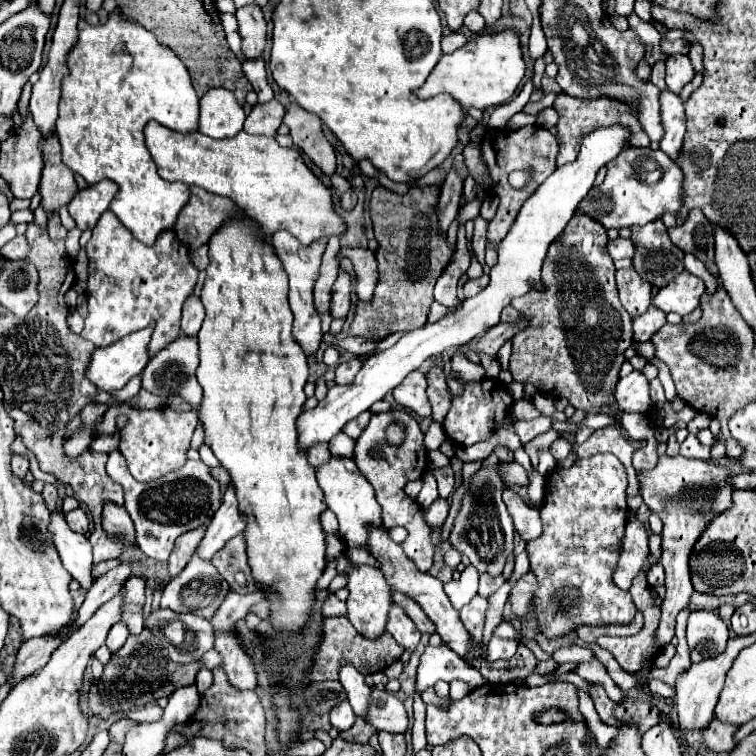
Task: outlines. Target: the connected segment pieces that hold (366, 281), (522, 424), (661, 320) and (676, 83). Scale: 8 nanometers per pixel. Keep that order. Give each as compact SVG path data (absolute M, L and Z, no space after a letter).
M341 248L337 254L338 261L343 257L349 257L355 269L355 294L360 300L369 301L377 285L375 255L369 249Z
M537 417L533 421L519 421L519 423L515 423L515 431L519 433L522 444L529 443L537 435L549 431L551 427L553 427L553 421L549 417Z
M649 307L647 313L643 313L641 317L633 319L633 333L635 333L635 341L651 341L653 333L659 331L665 325L665 313L659 311L657 307Z
M671 55L667 59L667 89L675 95L695 77L695 69L687 55Z

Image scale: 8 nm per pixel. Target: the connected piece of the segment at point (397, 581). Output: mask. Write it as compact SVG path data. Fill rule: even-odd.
M371 529L371 531L369 531L369 541L371 541L371 555L381 563L381 571L383 571L387 583L389 583L393 589L397 589L397 591L409 595L413 601L417 601L417 603L421 605L421 609L425 611L425 615L433 621L435 633L441 637L441 641L443 641L449 649L453 649L455 653L459 653L459 657L463 657L465 661L469 661L471 667L477 667L479 661L485 661L487 655L485 655L485 645L483 645L483 643L479 643L479 649L477 649L475 653L471 653L473 647L475 647L475 641L473 641L473 637L467 633L463 621L459 621L459 613L453 609L449 597L445 595L443 583L441 583L437 577L419 571L419 569L415 567L415 563L405 557L401 545L395 543L395 541L391 541L391 537L389 537L387 531L383 531L383 529Z

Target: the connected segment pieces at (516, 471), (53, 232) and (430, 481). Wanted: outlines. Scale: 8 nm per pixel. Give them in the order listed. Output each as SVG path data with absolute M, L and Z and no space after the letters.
M509 463L505 469L505 481L507 481L507 487L509 485L515 485L517 481L529 481L529 473L519 465L519 463Z
M55 211L55 213L49 213L49 219L47 219L47 231L49 231L49 237L55 239L55 241L57 241L57 239L65 239L67 229L63 227L63 223L61 223L57 211Z
M427 471L427 473L423 475L423 489L421 489L419 497L417 497L417 503L419 503L421 507L429 507L437 497L439 497L439 495L437 495L435 477L431 475L431 471Z

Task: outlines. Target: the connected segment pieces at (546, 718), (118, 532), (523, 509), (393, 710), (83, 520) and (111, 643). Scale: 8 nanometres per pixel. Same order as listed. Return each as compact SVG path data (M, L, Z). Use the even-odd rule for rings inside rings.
M545 709L543 713L535 715L535 721L539 721L541 725L553 725L553 723L563 723L567 719L567 715L561 709Z
M105 503L105 509L103 509L103 527L113 537L123 537L123 539L135 541L133 521L131 521L129 513L125 511L125 507L119 507L119 505L113 505L113 503Z
M511 487L503 491L503 501L509 509L509 515L515 523L515 531L523 541L533 541L541 533L541 519L539 509L527 505Z
M373 689L371 693L371 707L367 721L379 731L405 733L407 729L407 713L403 703L395 695L379 689Z
M75 509L75 511L65 513L65 519L67 519L69 527L75 533L87 533L89 531L89 519L87 519L87 515L85 515L83 509Z
M115 623L113 627L111 627L111 631L109 631L109 635L107 635L107 649L111 651L111 653L115 653L115 651L119 651L121 647L123 647L123 643L125 643L125 639L129 637L129 633L127 633L127 627L123 627L123 623L119 625L119 623Z

